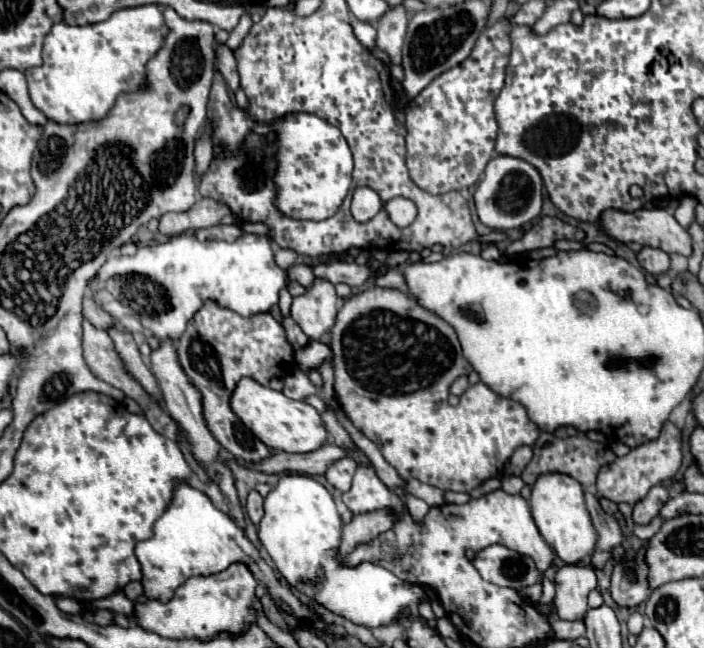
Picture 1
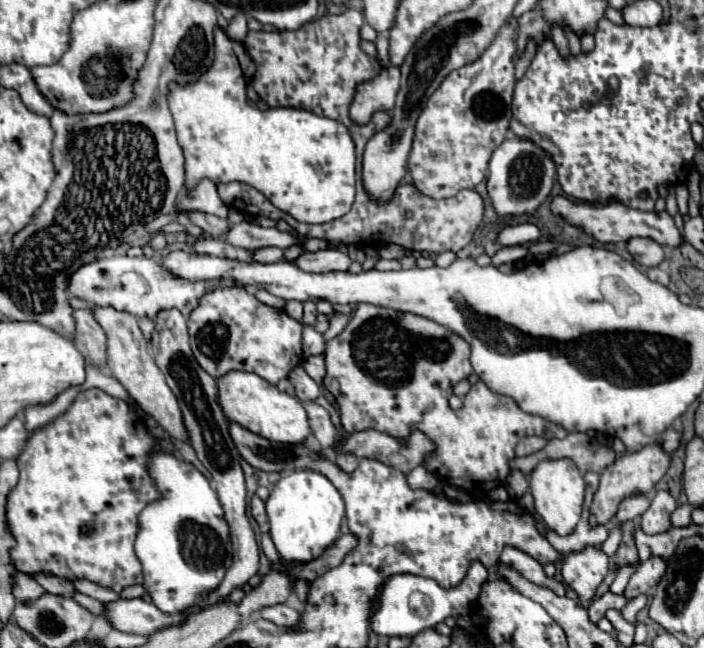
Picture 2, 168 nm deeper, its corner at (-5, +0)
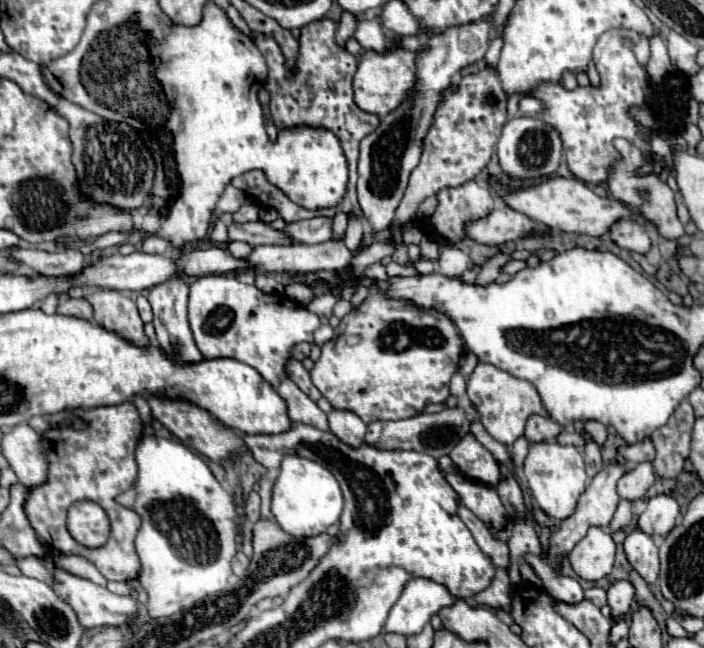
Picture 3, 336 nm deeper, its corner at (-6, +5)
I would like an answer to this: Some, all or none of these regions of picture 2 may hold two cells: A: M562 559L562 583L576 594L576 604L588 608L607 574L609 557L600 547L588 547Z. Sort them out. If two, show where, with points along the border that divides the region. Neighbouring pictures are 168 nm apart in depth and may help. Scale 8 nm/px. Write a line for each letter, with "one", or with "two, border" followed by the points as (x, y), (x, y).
A: one

